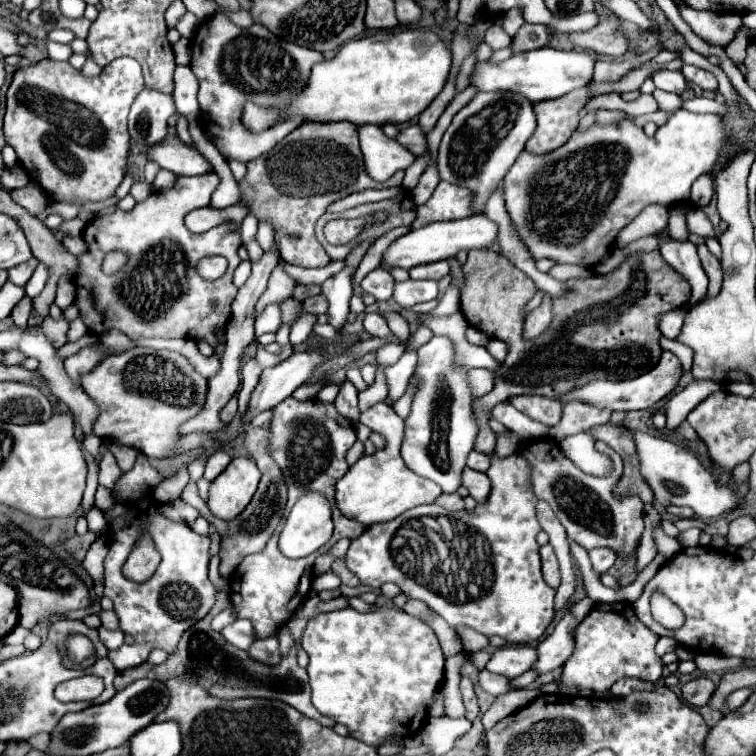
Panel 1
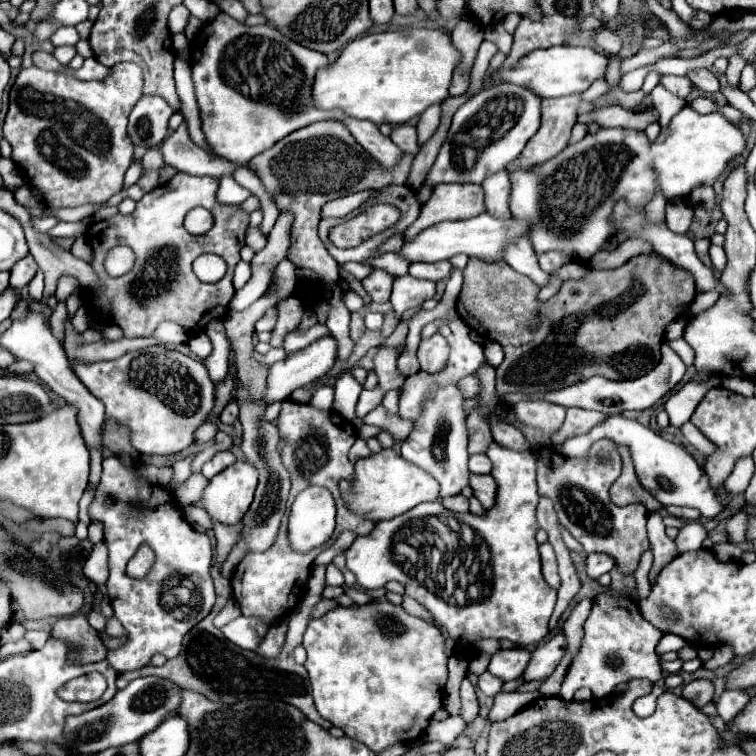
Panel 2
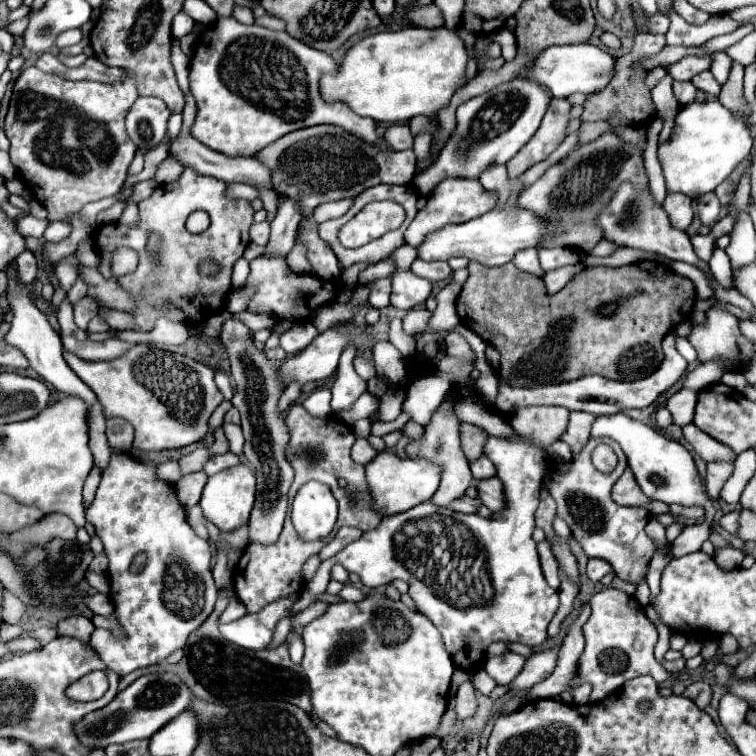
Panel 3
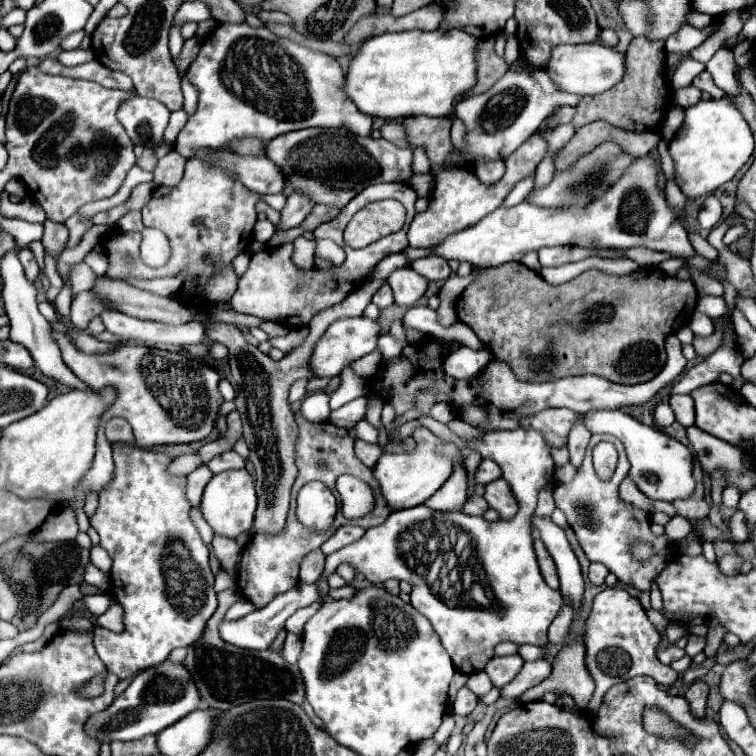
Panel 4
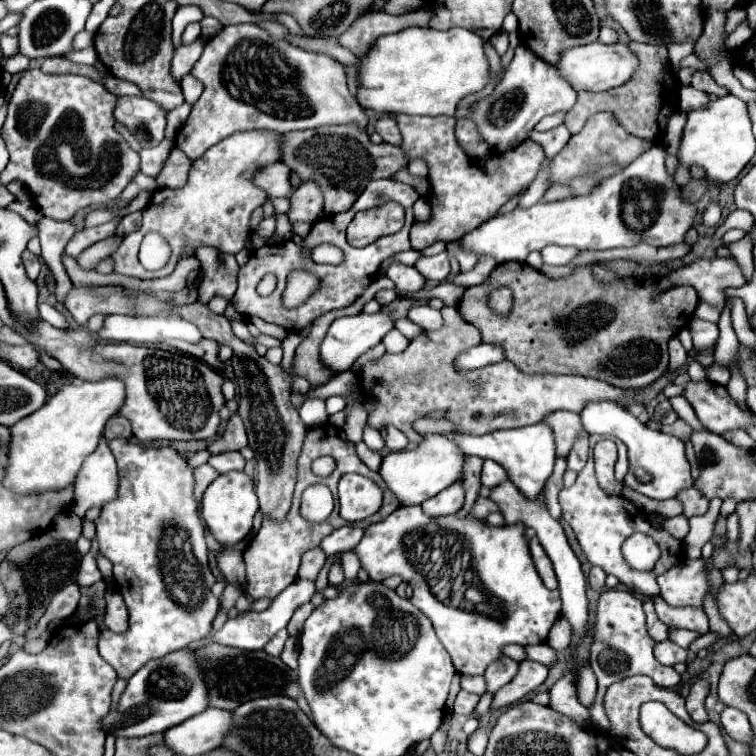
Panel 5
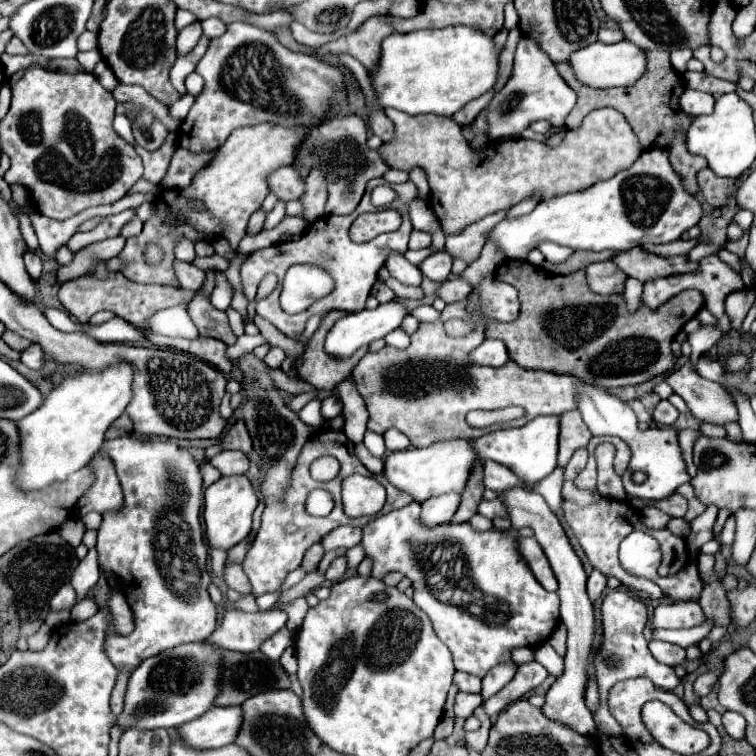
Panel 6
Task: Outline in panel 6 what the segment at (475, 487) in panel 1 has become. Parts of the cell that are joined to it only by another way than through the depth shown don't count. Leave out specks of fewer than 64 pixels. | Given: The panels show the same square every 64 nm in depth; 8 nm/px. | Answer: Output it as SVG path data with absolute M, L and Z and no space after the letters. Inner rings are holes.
M510 488L508 492L498 494L500 502L506 504L508 510L508 518L512 522L514 530L520 530L524 526L534 530L536 540L540 542L542 550L546 552L550 566L558 578L558 596L560 596L560 618L568 628L568 652L564 656L566 668L564 674L552 684L552 688L546 694L546 704L542 706L542 712L548 718L554 718L570 728L574 728L580 734L586 736L594 736L596 734L596 724L592 720L592 712L586 708L584 704L584 686L586 686L586 664L588 664L588 654L590 654L590 646L592 646L592 636L594 636L594 612L592 612L592 602L588 600L586 594L586 572L582 568L580 558L574 554L564 528L560 526L560 520L550 512L548 504L544 502L544 498L536 492L524 490L524 488Z

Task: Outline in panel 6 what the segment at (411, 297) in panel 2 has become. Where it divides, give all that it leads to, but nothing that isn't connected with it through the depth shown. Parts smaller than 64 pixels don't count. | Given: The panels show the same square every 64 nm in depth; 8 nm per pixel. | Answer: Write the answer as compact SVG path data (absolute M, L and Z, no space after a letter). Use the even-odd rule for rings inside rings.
M392 252L386 260L386 268L392 278L396 278L398 282L402 282L406 286L420 286L420 282L422 282L420 270L416 266L412 266L402 254Z

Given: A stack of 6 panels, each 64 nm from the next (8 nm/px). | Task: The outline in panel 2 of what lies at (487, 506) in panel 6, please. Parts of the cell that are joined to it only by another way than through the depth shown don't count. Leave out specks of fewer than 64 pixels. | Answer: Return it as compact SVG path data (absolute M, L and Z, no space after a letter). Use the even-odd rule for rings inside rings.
M456 494L456 496L444 498L442 506L452 510L452 512L468 512L468 498L464 498L462 494Z

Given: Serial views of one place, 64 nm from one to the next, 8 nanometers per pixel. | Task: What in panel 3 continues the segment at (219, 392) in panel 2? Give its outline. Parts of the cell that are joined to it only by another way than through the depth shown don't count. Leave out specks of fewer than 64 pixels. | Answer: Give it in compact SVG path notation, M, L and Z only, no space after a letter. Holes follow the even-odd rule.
M223 424L223 429L225 435L229 441L231 441L230 451L236 455L241 455L243 453L244 447L244 436L240 426Z

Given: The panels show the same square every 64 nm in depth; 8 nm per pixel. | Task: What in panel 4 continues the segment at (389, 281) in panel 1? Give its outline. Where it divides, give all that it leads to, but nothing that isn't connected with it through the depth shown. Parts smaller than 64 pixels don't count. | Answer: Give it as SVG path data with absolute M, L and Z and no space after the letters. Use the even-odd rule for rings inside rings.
M384 282L382 286L380 286L380 290L374 294L374 298L372 298L372 302L382 310L382 308L388 308L388 306L392 306L394 304L394 298L392 298L392 290L390 290L390 286L388 286L388 282Z

